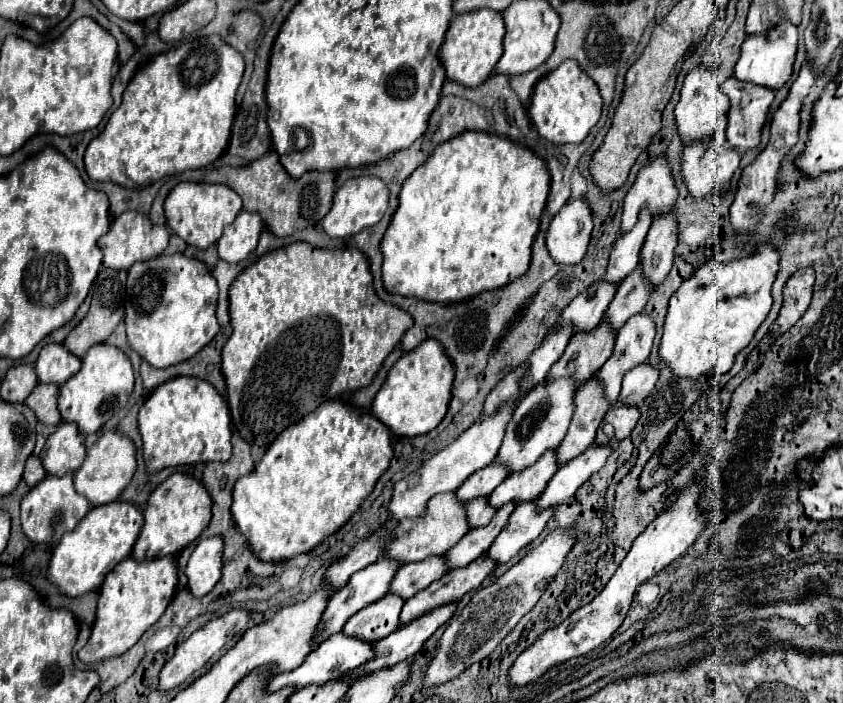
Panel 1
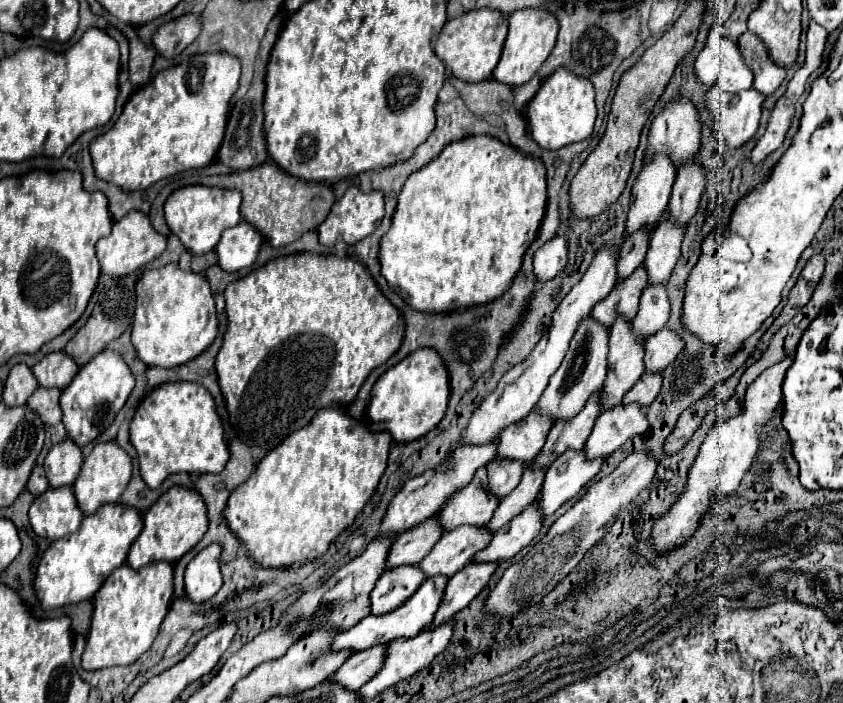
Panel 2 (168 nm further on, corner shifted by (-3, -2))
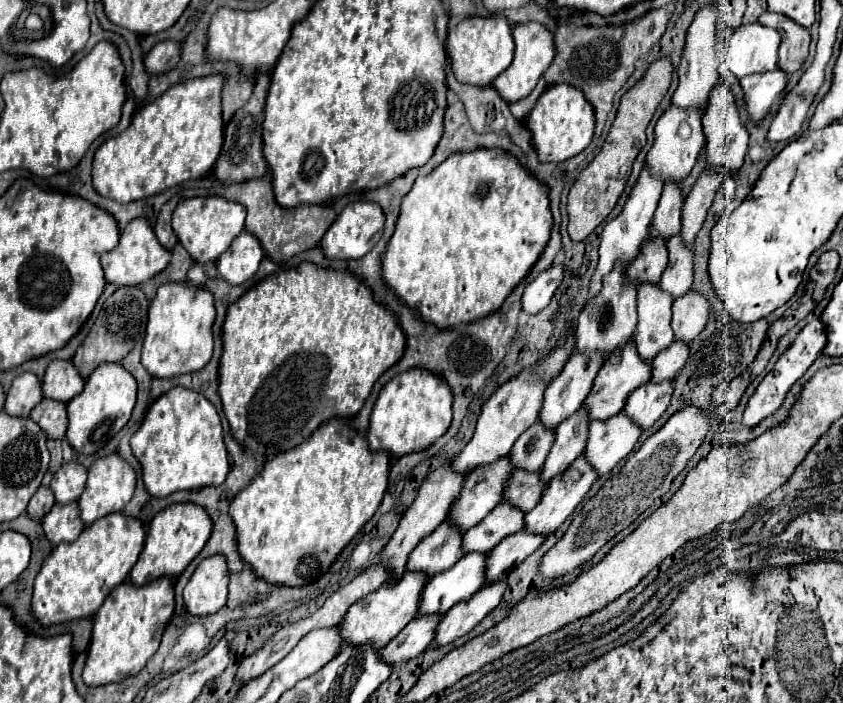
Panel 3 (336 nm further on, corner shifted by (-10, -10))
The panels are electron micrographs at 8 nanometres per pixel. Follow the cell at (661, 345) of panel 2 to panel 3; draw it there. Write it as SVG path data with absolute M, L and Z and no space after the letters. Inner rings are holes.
M689 291L679 301L675 301L671 317L673 339L683 343L693 343L707 323L707 313L709 313L709 303L695 291L693 293Z

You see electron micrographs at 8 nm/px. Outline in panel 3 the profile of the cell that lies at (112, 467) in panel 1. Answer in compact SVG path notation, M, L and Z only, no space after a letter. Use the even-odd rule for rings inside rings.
M117 453L97 459L89 467L87 485L85 485L85 491L79 497L79 509L81 509L83 523L91 525L93 521L97 521L97 519L101 519L109 513L123 511L125 505L129 503L131 495L133 495L133 489L135 489L135 469L125 459L121 459Z

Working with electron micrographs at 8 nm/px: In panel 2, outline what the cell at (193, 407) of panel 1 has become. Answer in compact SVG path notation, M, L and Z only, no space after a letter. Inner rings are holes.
M188 381L158 385L142 399L130 421L130 443L138 453L140 475L150 489L158 489L174 473L220 473L230 457L214 399L202 385Z

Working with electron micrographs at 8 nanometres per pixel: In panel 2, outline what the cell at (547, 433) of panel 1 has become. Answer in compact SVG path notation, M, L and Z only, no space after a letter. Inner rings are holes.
M586 315L578 323L578 329L570 341L570 347L566 351L562 365L550 377L546 391L542 393L540 401L536 403L536 407L542 413L552 415L554 421L574 417L574 413L578 413L584 407L584 403L588 401L592 391L602 387L606 371L608 371L608 339L610 339L610 327L592 319L592 315Z

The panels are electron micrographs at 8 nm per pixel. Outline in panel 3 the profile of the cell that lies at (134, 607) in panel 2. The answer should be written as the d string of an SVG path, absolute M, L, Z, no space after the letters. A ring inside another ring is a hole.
M169 577L155 579L143 587L129 581L115 587L99 613L93 617L93 637L89 655L83 669L83 681L87 685L107 685L133 677L153 657L159 647L165 625L169 623L175 609L173 581Z

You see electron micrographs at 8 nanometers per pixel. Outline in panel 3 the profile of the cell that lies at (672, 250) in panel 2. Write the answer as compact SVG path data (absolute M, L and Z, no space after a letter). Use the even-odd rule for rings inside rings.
M719 169L715 173L703 171L699 181L693 185L691 193L687 195L685 205L683 205L681 231L679 231L683 233L683 241L687 241L687 245L693 245L697 231L703 227L707 209L711 207L711 201L725 179L727 179L727 169Z

